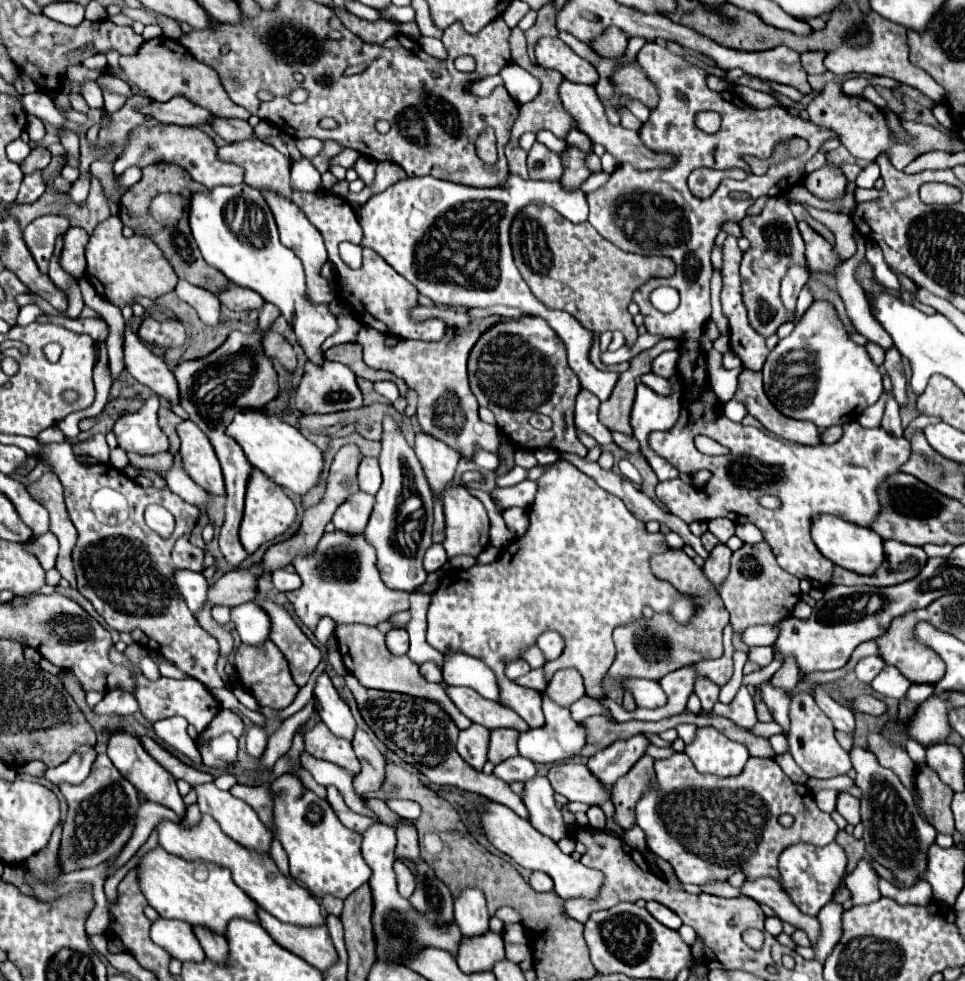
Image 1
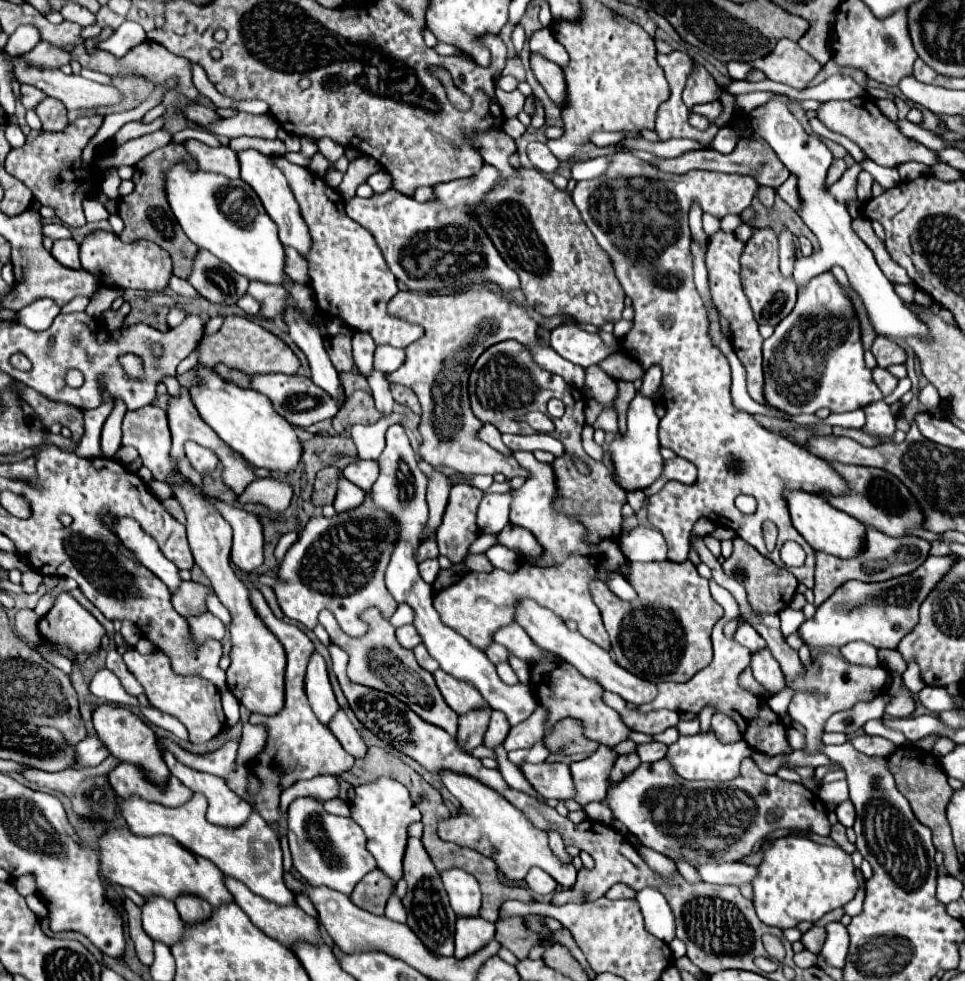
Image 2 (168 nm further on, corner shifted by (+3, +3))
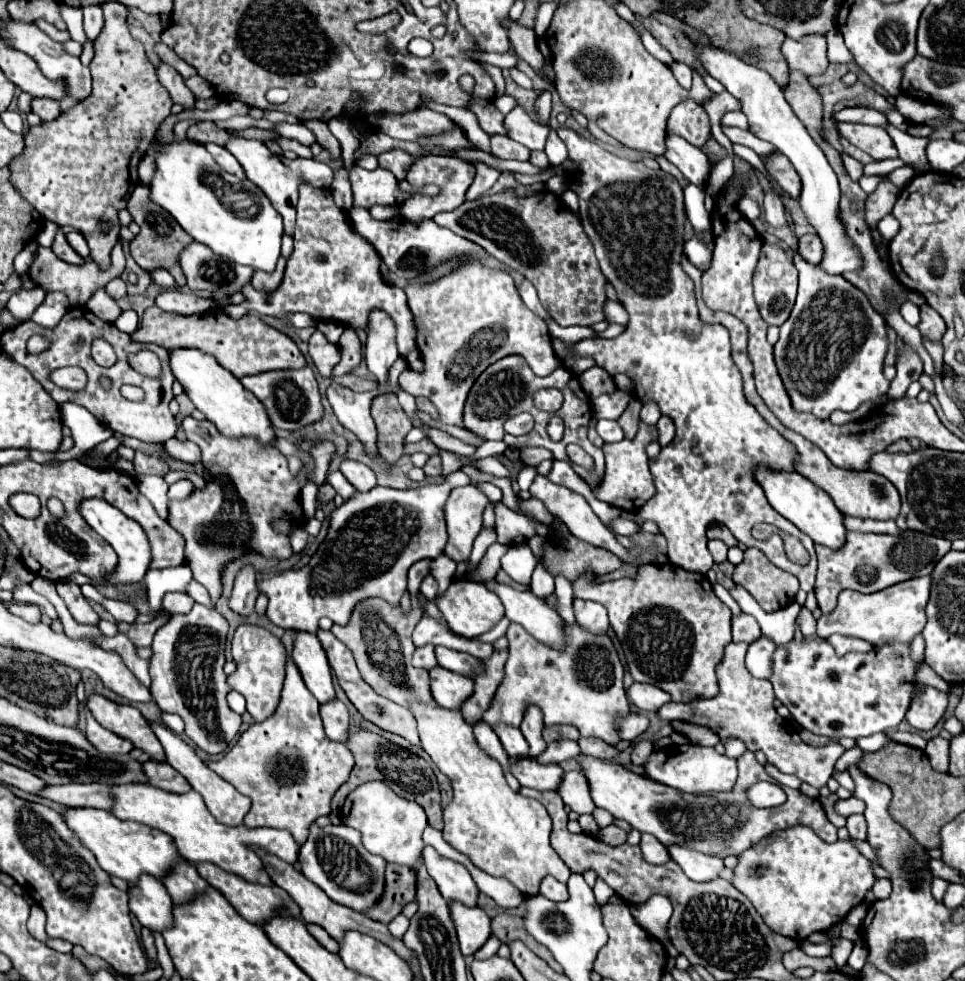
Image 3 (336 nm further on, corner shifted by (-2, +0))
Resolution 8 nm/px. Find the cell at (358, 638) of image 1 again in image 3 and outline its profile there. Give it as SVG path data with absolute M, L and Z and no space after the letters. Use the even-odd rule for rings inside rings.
M371 597L355 607L349 625L333 625L331 633L353 651L363 681L369 683L379 695L405 707L411 703L435 703L429 689L429 671L415 669L411 665L415 651L411 633L421 617L423 611L417 607L417 603L413 603L411 613L405 615L399 607L389 607L389 603L383 603L383 599Z

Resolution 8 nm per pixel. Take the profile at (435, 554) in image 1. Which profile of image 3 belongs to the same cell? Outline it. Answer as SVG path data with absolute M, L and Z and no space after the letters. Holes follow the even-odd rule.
M427 575L427 577L423 579L423 583L421 583L421 593L423 593L429 601L433 601L433 599L437 597L437 581L435 581L433 575Z

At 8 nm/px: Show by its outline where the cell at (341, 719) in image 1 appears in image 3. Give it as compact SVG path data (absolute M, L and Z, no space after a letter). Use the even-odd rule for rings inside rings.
M299 633L295 637L295 647L291 651L293 661L297 663L303 681L307 689L315 695L315 699L323 705L335 699L335 689L333 689L333 677L331 677L331 667L329 659L325 655L325 649L321 647L317 635L313 633Z

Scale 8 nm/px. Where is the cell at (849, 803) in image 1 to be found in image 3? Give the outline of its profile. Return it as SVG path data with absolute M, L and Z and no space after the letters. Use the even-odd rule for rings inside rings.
M849 815L845 827L849 829L849 835L851 835L853 839L865 839L867 825L865 825L865 817L863 817L863 815Z

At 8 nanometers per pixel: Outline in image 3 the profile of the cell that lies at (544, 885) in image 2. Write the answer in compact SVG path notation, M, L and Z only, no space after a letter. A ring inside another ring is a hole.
M543 877L539 885L539 893L551 901L565 901L569 897L565 883L559 883L553 877Z

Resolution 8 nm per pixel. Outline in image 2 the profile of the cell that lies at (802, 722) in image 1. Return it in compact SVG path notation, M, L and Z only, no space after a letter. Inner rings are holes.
M822 650L812 656L812 662L804 666L804 676L796 678L790 688L792 688L792 700L788 706L788 712L794 722L800 722L806 728L806 742L808 748L806 752L818 752L816 746L822 744L822 728L824 722L836 714L852 708L858 702L870 702L876 696L886 692L886 680L888 680L888 670L884 664L876 668L864 668L858 664L848 664L844 658L830 650Z

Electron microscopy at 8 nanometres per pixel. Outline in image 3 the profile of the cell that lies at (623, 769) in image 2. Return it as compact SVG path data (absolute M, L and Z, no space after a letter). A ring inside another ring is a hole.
M639 741L639 743L635 743L635 745L633 745L633 753L631 753L633 765L643 765L643 763L649 759L651 753L653 753L653 745L651 745L649 741Z

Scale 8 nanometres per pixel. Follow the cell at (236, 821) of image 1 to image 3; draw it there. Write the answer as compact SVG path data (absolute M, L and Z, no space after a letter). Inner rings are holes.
M151 723L151 727L153 727L157 739L161 741L163 749L165 749L165 755L167 755L165 761L167 761L175 771L179 771L179 773L189 781L189 785L191 785L197 793L203 795L205 805L207 805L207 809L211 811L211 815L213 815L219 823L223 823L223 825L241 825L243 819L245 819L245 815L247 815L247 811L249 811L249 807L251 807L251 799L245 797L245 795L241 795L239 791L235 791L227 781L223 781L217 773L213 773L213 771L197 757L197 753L195 753L181 737L177 737L173 731L169 731L163 723Z

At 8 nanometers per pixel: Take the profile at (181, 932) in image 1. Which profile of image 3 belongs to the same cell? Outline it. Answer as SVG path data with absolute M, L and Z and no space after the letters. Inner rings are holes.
M143 875L141 883L129 883L129 909L135 913L139 923L153 933L163 933L173 925L173 903L159 879Z

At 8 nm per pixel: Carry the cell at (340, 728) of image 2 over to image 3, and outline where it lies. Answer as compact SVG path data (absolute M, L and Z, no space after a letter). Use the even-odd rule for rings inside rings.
M341 701L321 705L321 719L325 727L325 735L333 741L347 741L349 739L349 711Z

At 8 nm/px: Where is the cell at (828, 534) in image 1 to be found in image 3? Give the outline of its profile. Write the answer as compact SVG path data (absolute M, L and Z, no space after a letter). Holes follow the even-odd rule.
M757 469L755 479L763 487L771 507L777 513L781 513L785 519L789 519L799 531L809 535L817 545L825 545L833 551L845 545L847 529L843 523L843 513L835 507L829 495L825 495L825 491L809 483L809 479L805 479L799 473L783 473L783 471L769 471L769 469Z

